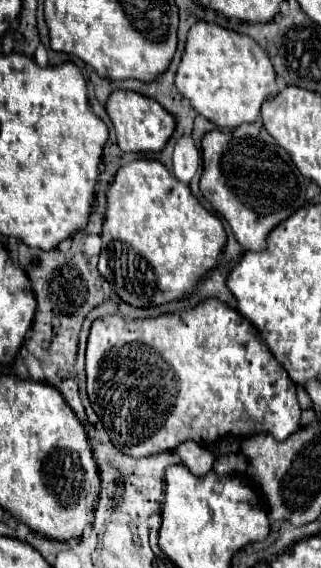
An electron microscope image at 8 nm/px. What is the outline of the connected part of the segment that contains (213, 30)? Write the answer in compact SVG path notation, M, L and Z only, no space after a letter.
M197 21L189 29L175 85L199 115L205 115L219 127L253 123L263 101L279 93L269 55L251 37L209 21Z

